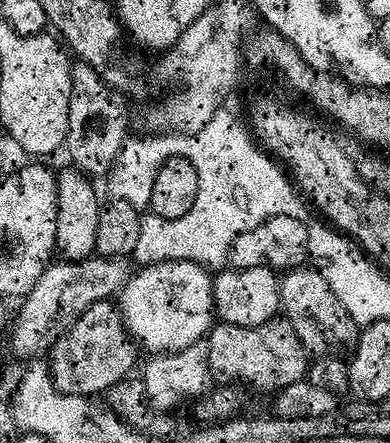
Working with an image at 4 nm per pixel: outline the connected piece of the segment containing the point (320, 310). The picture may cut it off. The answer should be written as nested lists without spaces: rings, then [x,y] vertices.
[[[303,266],[287,271],[281,277],[280,308],[307,353],[323,352],[323,357],[330,358],[335,354],[353,353],[357,348],[360,325],[350,316],[340,298],[336,298],[332,286],[328,286],[328,282],[318,273],[317,268]]]

